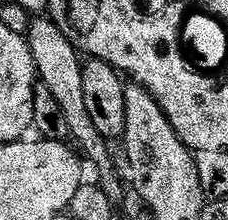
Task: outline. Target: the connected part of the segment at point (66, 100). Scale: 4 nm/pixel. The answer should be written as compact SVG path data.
M35 18L32 20L35 21L32 22L31 29L26 29L25 35L29 50L33 50L38 79L41 81L42 87L47 88L49 94L53 94L57 106L61 106L61 114L65 114L65 123L70 128L71 138L75 142L77 140L81 143L82 153L88 156L86 156L86 159L100 162L101 178L99 178L99 182L105 193L112 201L120 201L123 186L112 164L105 160L109 156L108 139L101 135L97 126L94 126L93 117L89 115L89 109L85 102L84 61L81 59L81 53L73 46L73 42L69 42L69 38L65 38L65 34L61 34L61 30L50 18Z

